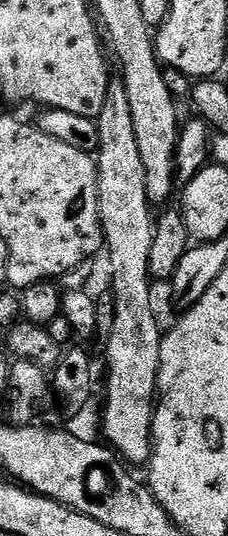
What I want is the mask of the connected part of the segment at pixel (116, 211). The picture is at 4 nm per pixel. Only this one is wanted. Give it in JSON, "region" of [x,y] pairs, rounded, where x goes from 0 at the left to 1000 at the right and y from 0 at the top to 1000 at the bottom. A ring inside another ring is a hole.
{"region":[[[482,149],[469,185],[452,192],[452,207],[434,207],[417,222],[417,239],[443,440],[500,513],[487,541],[496,616],[456,638],[478,705],[461,711],[461,772],[443,778],[443,800],[461,806],[456,821],[535,862],[636,871],[671,851],[671,772],[697,733],[689,709],[706,690],[715,612],[689,601],[689,584],[671,578],[671,539],[654,534],[680,397],[645,364],[645,326],[627,319],[627,297],[610,297],[592,228],[575,222],[544,151]]]}

